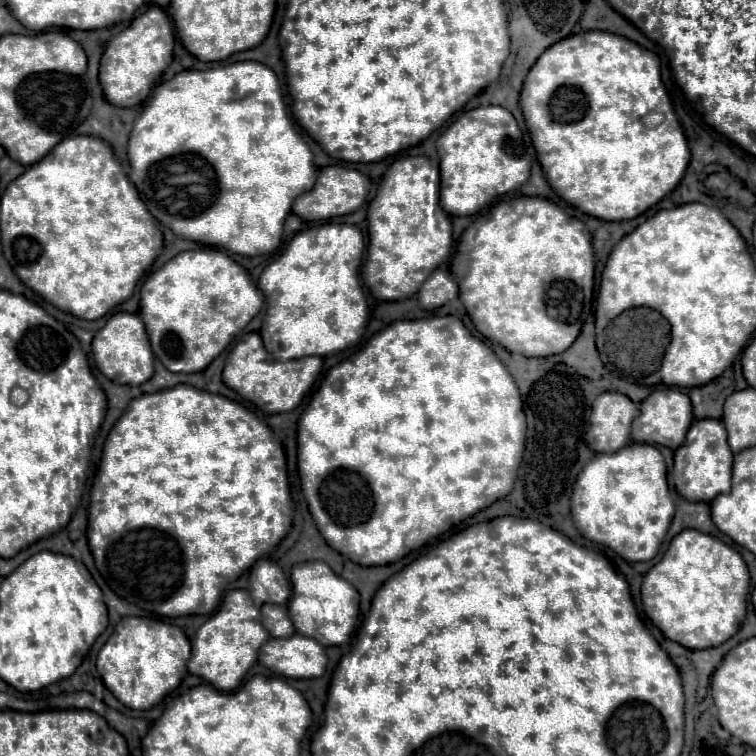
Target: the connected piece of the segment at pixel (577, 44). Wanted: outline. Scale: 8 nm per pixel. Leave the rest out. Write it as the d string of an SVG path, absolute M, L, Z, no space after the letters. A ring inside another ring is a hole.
M592 30L592 32L582 32L582 34L568 36L568 38L560 40L560 42L556 42L556 44L552 44L550 48L546 48L538 56L536 64L530 68L530 72L528 72L526 80L524 80L524 86L522 86L522 92L520 92L520 108L522 108L522 114L524 114L526 126L530 130L534 148L538 152L538 160L542 164L542 170L544 170L546 180L552 186L552 190L562 200L572 204L574 208L578 208L584 214L590 214L594 218L600 218L600 220L616 222L616 220L630 220L630 218L640 216L642 212L646 212L650 206L658 204L666 194L670 194L678 186L678 182L682 180L682 174L684 174L684 170L686 170L686 166L690 162L690 148L688 148L686 136L682 132L680 122L676 120L676 114L672 110L672 104L668 100L666 88L664 88L662 78L660 78L660 58L658 58L658 54L654 54L648 48L642 48L640 44L636 44L636 42L632 42L632 40L628 40L628 38L620 36L620 34ZM648 112L662 112L666 116L666 120L660 126L648 128L642 122L642 116L646 116Z

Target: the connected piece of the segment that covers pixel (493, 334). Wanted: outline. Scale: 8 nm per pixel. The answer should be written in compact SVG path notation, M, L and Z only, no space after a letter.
M520 196L491 204L464 232L466 246L462 234L452 258L452 276L456 276L456 282L460 284L460 300L476 330L504 346L508 352L528 358L564 352L580 334L582 302L594 288L594 250L588 228L546 198Z

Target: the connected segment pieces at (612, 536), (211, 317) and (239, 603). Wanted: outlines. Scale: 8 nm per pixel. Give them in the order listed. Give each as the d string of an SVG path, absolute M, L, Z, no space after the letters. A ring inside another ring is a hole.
M630 444L614 454L596 454L578 474L570 504L574 526L584 538L612 548L628 562L652 560L674 516L664 456L650 444Z
M222 250L180 252L144 282L140 298L152 350L170 372L202 372L264 304L246 270Z
M230 590L216 614L212 614L196 632L192 640L192 658L188 670L208 680L220 692L232 692L240 686L248 668L256 662L260 646L268 640L268 634L260 622L260 612L254 606L248 590Z

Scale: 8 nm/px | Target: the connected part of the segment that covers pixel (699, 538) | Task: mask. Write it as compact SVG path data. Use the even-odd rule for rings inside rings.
M682 530L670 542L662 560L644 574L642 606L668 640L690 650L704 650L724 644L738 632L746 616L748 588L748 568L734 548L710 534ZM670 602L674 602L672 618Z

